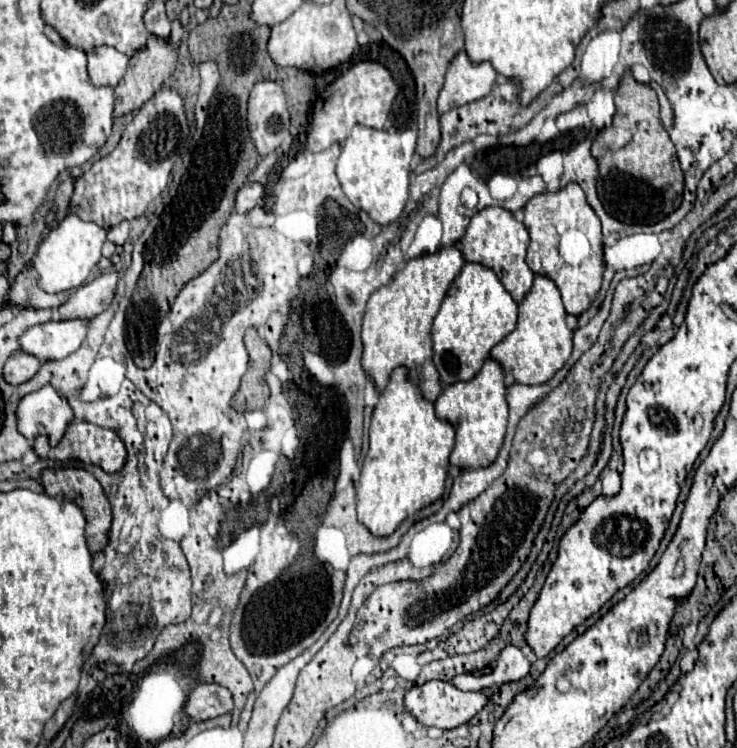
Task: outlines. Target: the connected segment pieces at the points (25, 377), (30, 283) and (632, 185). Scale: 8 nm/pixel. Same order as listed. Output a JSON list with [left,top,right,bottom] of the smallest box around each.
[[4,352,42,386],[8,266,66,308],[592,70,684,224]]

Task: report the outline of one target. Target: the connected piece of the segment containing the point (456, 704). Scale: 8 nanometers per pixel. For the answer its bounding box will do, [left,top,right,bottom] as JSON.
[404,680,488,728]

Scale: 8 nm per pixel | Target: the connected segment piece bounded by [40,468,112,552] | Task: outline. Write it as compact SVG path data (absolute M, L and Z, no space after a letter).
M46 468L46 470L42 470L40 480L42 480L46 494L48 492L62 494L62 496L66 496L78 504L78 508L86 516L86 540L88 540L90 552L102 550L108 544L108 528L112 522L112 510L110 510L108 498L104 494L100 482L90 472L86 472L84 468Z

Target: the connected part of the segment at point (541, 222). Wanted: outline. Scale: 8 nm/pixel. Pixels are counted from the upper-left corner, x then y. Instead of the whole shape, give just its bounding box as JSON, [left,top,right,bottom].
[524,182,604,316]

